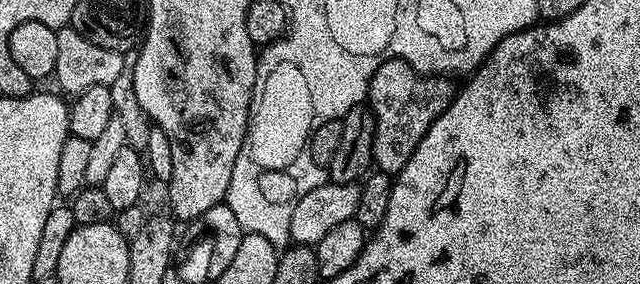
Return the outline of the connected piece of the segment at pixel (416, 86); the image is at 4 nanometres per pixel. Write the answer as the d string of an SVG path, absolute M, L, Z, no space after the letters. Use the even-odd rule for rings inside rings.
M390 58L377 72L373 72L367 89L366 101L375 118L375 135L371 161L380 174L400 174L413 156L417 144L429 132L429 128L449 108L455 99L457 86L450 77L428 76L414 70L400 58Z

